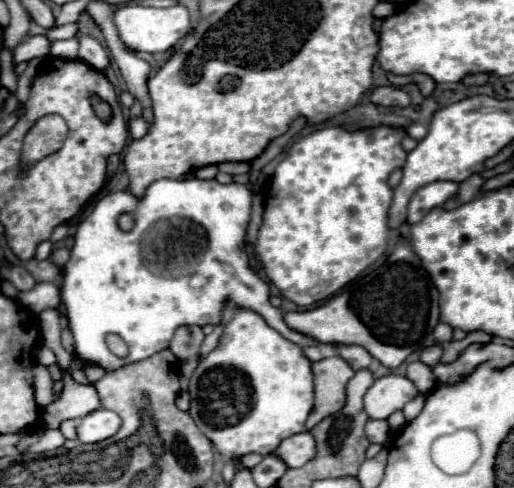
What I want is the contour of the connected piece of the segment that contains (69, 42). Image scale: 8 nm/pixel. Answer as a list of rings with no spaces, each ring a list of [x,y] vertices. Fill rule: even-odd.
[[[70,38],[51,44],[51,54],[59,58],[77,58],[77,40]]]

